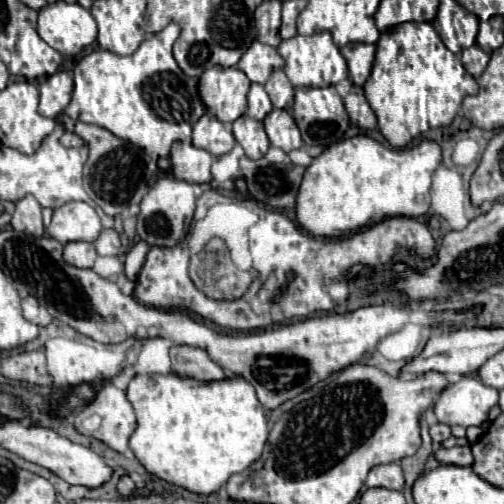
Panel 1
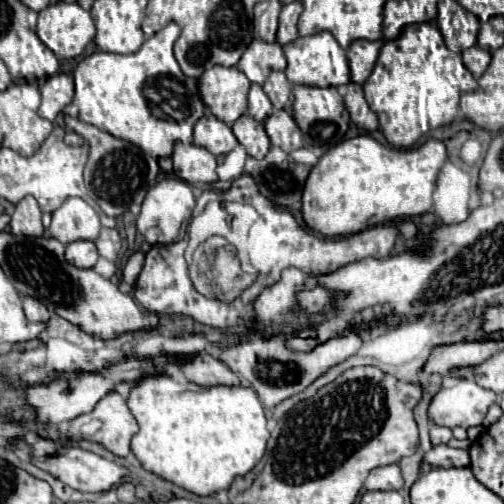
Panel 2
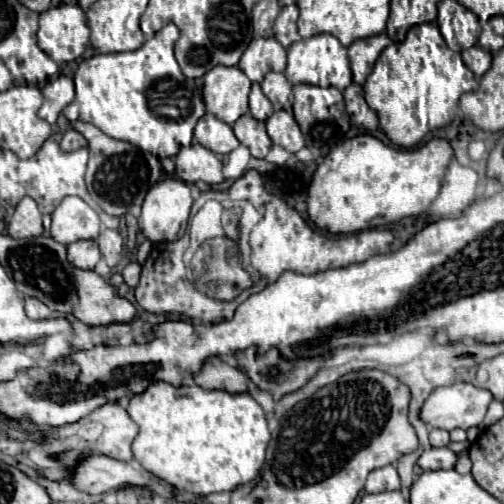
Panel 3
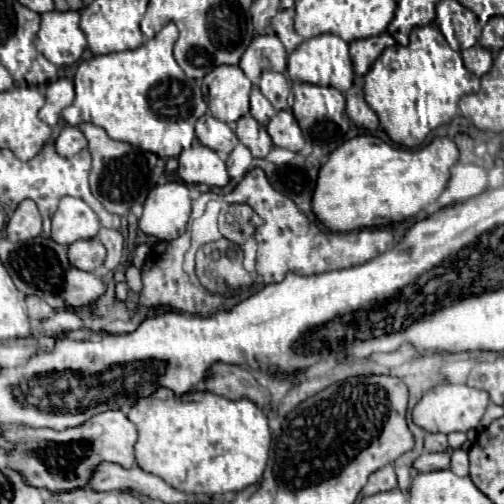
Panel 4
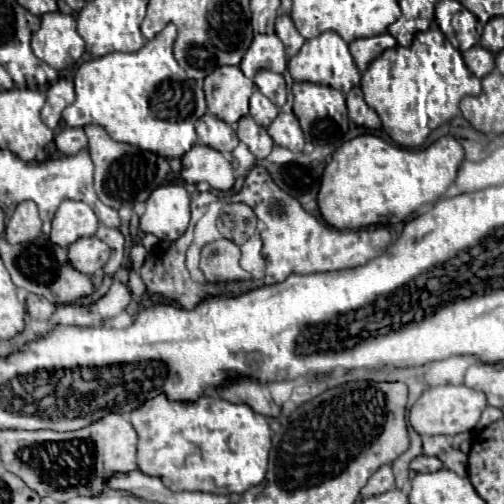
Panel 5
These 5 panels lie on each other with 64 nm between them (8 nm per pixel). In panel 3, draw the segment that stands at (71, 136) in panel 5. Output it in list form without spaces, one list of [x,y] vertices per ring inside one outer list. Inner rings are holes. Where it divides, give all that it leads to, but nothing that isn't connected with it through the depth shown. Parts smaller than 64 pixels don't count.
[[[70,128],[70,130],[64,132],[64,138],[62,138],[62,148],[64,150],[76,150],[76,148],[82,148],[86,144],[88,142],[84,140],[84,136],[80,136],[80,132],[76,132],[74,128]]]

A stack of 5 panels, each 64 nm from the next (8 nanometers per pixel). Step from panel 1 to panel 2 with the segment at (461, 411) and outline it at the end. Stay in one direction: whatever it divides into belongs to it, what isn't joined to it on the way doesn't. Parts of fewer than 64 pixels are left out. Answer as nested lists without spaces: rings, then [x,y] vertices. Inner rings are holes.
[[[462,378],[456,386],[442,388],[430,402],[428,416],[438,426],[470,428],[480,426],[488,408],[498,400],[498,394],[478,386],[474,380]]]

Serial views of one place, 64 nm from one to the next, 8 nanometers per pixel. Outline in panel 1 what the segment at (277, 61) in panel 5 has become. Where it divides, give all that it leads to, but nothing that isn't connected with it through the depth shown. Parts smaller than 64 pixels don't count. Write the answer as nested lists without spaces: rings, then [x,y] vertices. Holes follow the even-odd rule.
[[[254,40],[236,66],[248,76],[250,82],[264,84],[274,70],[284,68],[284,58],[274,46]]]

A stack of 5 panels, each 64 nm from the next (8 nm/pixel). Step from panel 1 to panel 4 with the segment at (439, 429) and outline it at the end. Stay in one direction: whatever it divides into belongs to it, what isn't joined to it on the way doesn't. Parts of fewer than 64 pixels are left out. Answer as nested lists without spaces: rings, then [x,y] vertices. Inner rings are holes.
[[[428,432],[428,434],[426,434],[424,446],[426,446],[426,450],[430,450],[430,452],[444,452],[444,450],[448,448],[446,434],[440,434],[440,432]]]

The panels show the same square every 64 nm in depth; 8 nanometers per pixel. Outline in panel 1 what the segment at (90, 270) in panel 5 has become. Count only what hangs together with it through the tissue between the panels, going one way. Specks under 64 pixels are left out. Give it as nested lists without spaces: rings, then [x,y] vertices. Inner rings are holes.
[[[68,242],[64,246],[64,260],[76,268],[92,268],[96,256],[96,248],[90,242]]]

